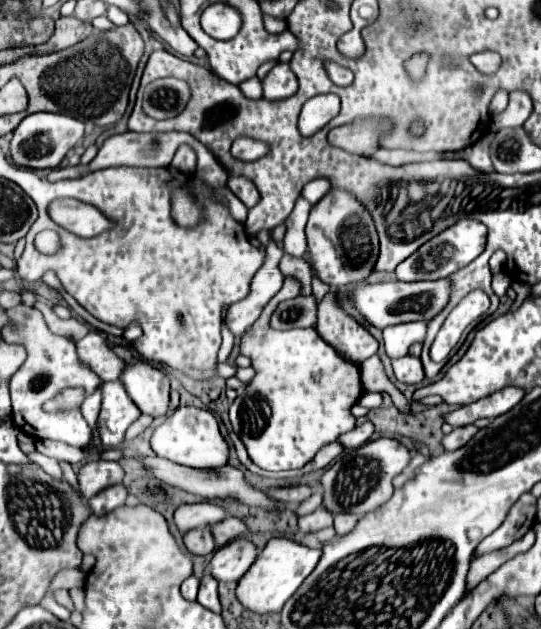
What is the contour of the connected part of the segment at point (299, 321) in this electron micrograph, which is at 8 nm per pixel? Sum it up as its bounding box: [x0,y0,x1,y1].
[270,296,316,330]

